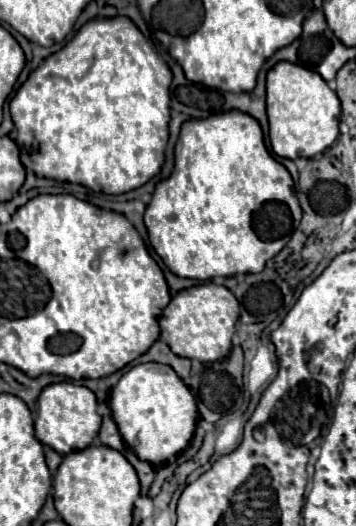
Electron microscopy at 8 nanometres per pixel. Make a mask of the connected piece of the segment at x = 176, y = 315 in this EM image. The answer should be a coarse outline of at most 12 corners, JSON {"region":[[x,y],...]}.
{"region":[[226,286],[174,294],[160,338],[178,356],[230,352],[238,300]]}

